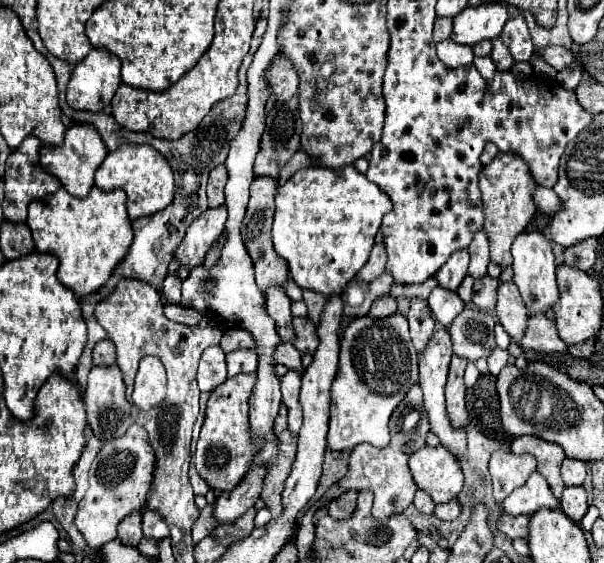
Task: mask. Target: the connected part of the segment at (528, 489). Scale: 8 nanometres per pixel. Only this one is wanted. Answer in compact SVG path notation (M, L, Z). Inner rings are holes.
M533 473L531 479L523 485L517 487L517 491L513 491L503 503L501 509L505 515L533 515L537 509L555 509L557 507L557 499L551 493L549 485L545 483L545 479L539 473Z

